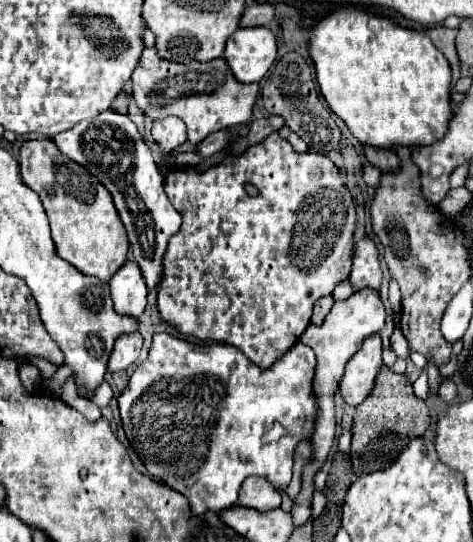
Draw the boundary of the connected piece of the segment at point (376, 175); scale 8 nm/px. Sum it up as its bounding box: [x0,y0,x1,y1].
[361,162,381,188]

